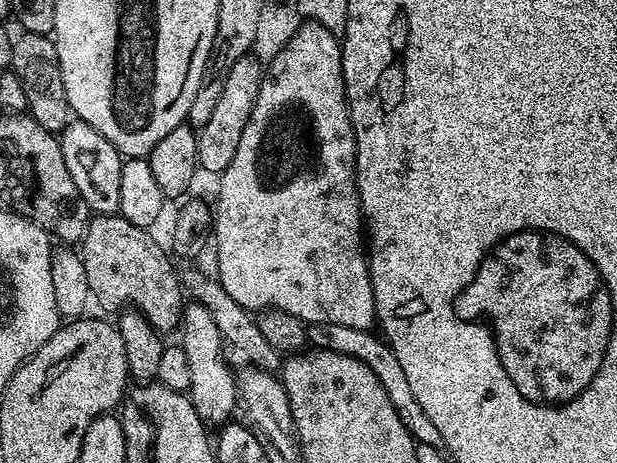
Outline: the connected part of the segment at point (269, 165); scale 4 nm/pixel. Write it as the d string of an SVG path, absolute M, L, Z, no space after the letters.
M314 22L300 23L280 53L266 65L261 90L257 90L257 102L253 102L253 114L249 114L249 122L245 122L241 142L233 154L233 162L229 162L218 180L219 201L214 201L213 204L213 248L215 244L215 256L219 259L217 279L233 301L248 310L287 311L307 326L313 323L336 323L337 326L352 327L353 330L365 332L376 327L371 269L369 256L365 251L365 221L359 207L359 191L355 185L355 131L351 125L351 110L347 106L340 37Z

